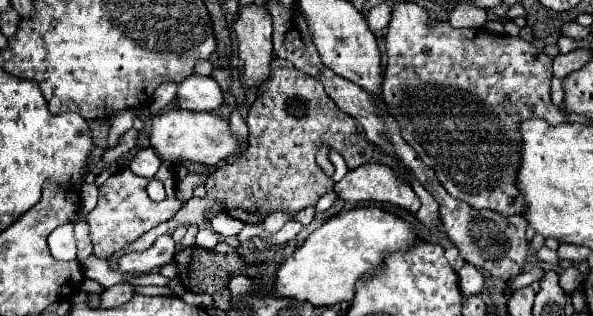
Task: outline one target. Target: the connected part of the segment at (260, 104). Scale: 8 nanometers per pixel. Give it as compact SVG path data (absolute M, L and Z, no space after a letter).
M274 58L272 76L264 82L260 96L250 106L248 112L248 142L250 146L236 158L236 162L218 168L206 182L208 198L192 198L182 210L168 222L146 232L138 242L114 252L108 258L112 270L118 268L118 260L132 250L148 250L154 240L162 234L176 230L178 226L190 226L204 222L204 212L216 202L224 202L226 212L232 218L242 220L244 224L258 224L272 212L298 212L306 206L314 206L320 196L332 190L334 182L330 176L318 168L314 156L322 142L336 146L340 156L346 160L346 166L358 168L370 162L374 146L358 132L352 116L340 112L336 104L324 92L324 86L310 74L298 70L288 60Z

